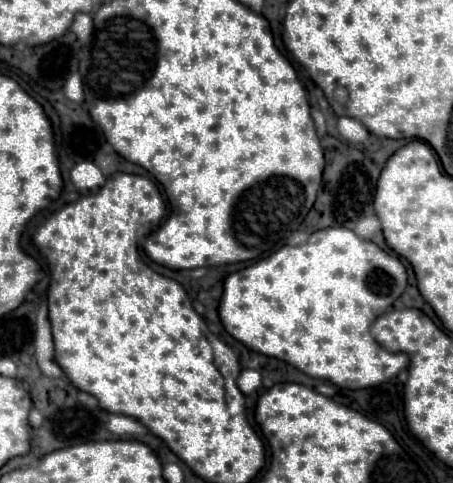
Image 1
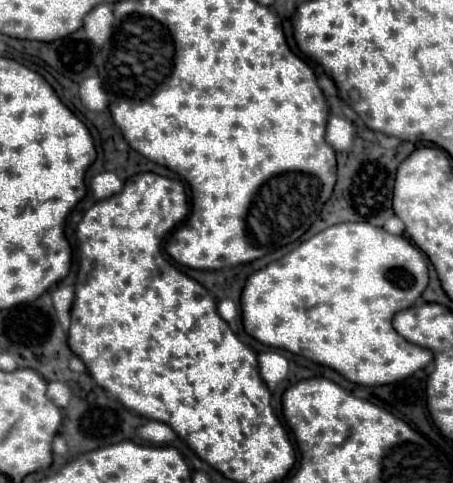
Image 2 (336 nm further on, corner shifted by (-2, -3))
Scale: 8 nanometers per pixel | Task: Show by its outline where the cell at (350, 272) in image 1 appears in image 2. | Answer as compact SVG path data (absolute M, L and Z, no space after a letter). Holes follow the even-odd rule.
M369 223L333 225L297 249L253 273L241 293L243 327L249 335L269 347L287 349L319 365L339 371L357 385L387 385L411 377L423 369L433 353L425 347L405 341L393 329L393 315L415 303L429 283L429 269L423 253L401 235L391 235Z

